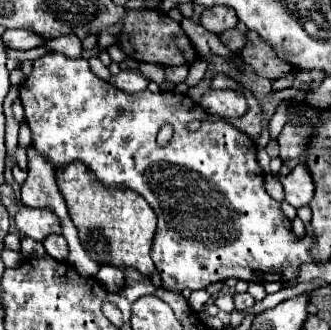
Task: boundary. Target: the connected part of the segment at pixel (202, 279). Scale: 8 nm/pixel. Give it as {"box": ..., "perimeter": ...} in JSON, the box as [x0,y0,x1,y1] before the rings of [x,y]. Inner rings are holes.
{"box":[21,53,315,289],"perimeter":[[[51,53],[33,61],[33,73],[21,85],[21,103],[25,121],[33,133],[33,147],[55,167],[83,161],[103,185],[127,187],[147,199],[159,219],[151,245],[151,259],[161,275],[163,289],[205,289],[229,277],[247,283],[287,283],[297,275],[303,263],[315,263],[311,253],[315,243],[313,235],[297,237],[291,229],[291,221],[281,211],[281,203],[267,195],[265,173],[255,157],[255,143],[223,119],[207,121],[201,105],[189,95],[177,91],[151,93],[149,89],[141,93],[123,93],[99,79],[89,69],[87,59]],[[193,119],[201,121],[201,129],[189,133],[185,127]],[[165,123],[173,125],[173,137],[161,147],[157,145],[157,133]]]}

